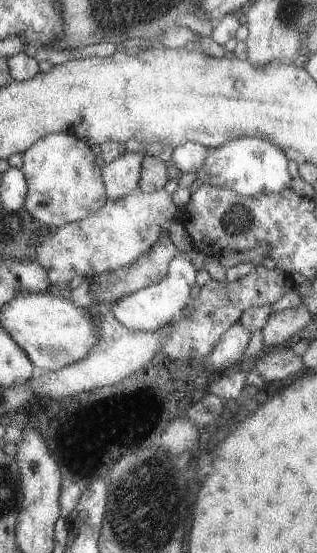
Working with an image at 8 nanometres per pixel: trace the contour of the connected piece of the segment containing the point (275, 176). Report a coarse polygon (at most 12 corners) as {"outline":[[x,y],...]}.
{"outline":[[257,137],[210,148],[201,185],[259,196],[289,187],[288,160]]}

